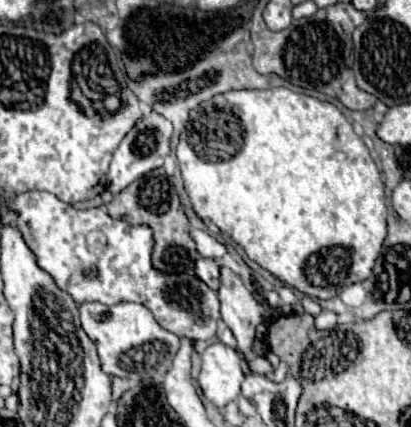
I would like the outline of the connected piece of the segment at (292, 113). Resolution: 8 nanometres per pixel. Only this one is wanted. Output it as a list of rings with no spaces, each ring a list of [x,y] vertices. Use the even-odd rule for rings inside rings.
[[[287,88],[231,90],[225,94],[219,94],[207,102],[203,102],[199,108],[195,108],[189,114],[189,124],[185,126],[179,146],[177,146],[177,158],[179,158],[185,190],[193,204],[195,214],[201,220],[205,220],[205,218],[211,220],[223,234],[229,234],[253,262],[257,262],[261,268],[269,270],[281,282],[293,286],[295,290],[303,292],[309,298],[327,300],[327,298],[337,296],[345,286],[363,282],[371,274],[375,258],[387,236],[385,186],[381,182],[381,174],[379,174],[375,162],[369,156],[365,142],[355,134],[353,126],[345,120],[345,116],[331,102],[321,102],[317,98],[303,96],[303,94],[291,92]]]

